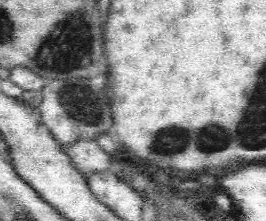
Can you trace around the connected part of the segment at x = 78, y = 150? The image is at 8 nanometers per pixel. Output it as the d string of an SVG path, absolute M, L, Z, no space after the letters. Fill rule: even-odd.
M81 140L70 143L70 146L65 151L71 158L71 164L84 176L93 175L95 173L103 173L103 171L110 171L113 157L107 154L96 141Z

